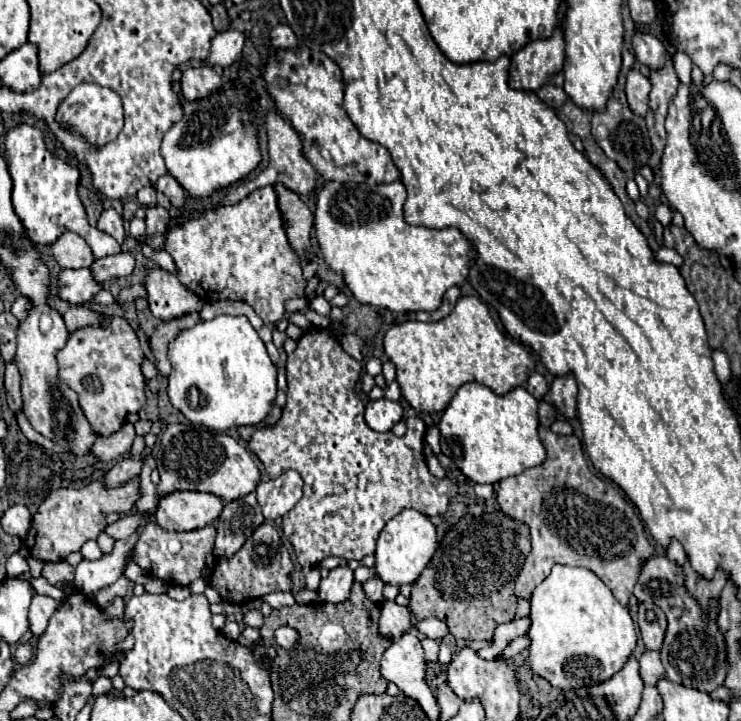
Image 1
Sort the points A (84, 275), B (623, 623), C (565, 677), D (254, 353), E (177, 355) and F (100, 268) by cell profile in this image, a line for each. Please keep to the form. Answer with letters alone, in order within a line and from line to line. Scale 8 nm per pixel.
A
B C
D E
F

